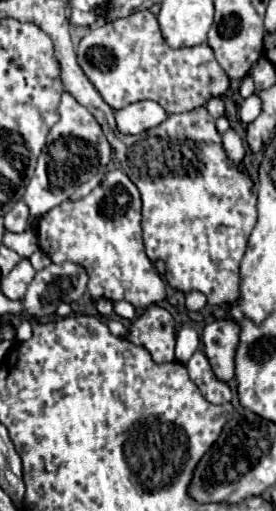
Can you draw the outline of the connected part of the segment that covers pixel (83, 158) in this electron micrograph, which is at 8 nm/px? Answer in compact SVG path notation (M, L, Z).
M63 92L59 104L59 122L51 128L51 134L47 136L47 146L43 148L35 174L23 194L23 200L29 206L31 222L39 220L55 206L59 206L63 200L67 200L81 184L89 182L101 168L105 168L109 160L111 144L107 142L95 116L85 106L81 106L71 94Z

